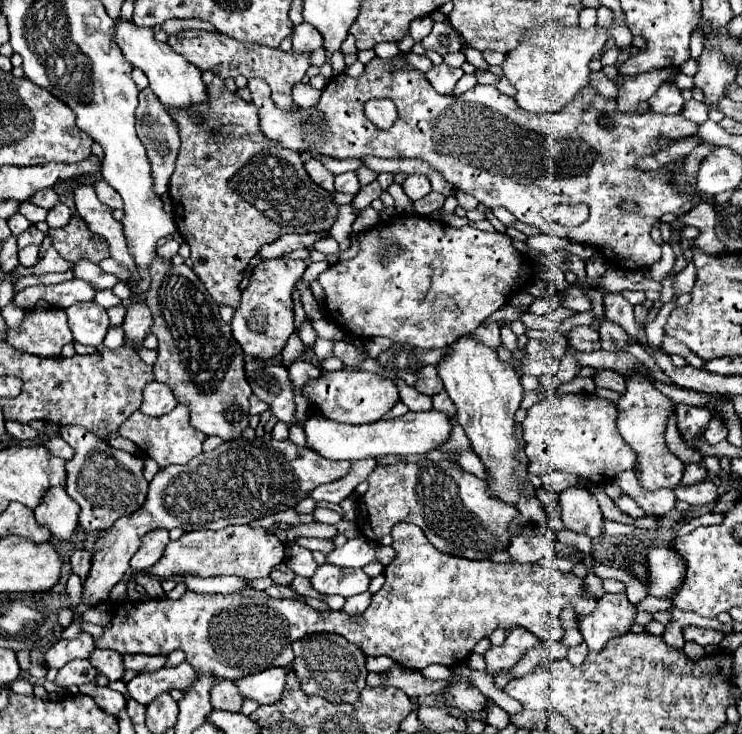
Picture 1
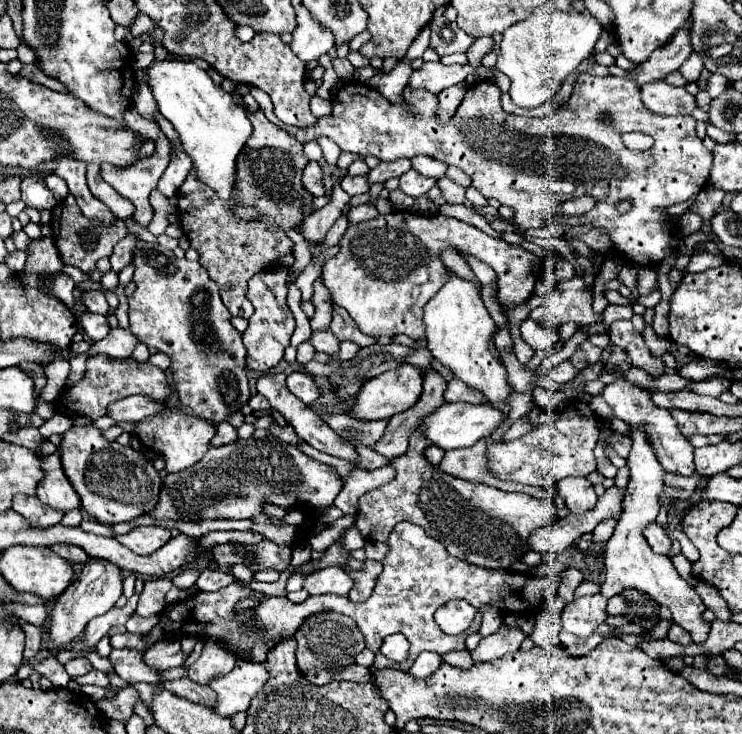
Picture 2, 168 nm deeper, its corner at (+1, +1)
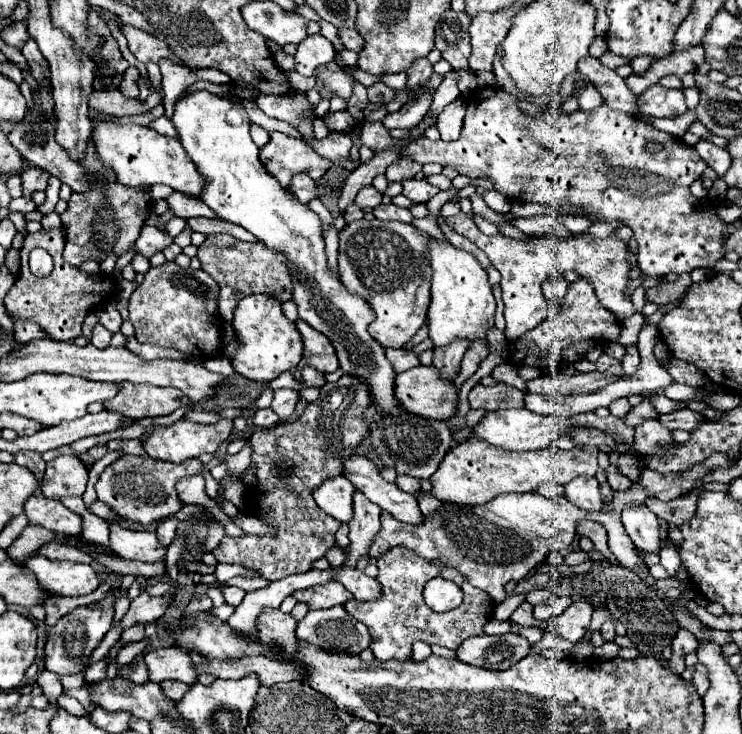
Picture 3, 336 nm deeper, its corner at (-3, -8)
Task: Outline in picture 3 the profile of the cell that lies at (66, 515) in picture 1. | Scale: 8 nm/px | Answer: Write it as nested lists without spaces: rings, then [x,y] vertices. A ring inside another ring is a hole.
[[[60,455],[46,463],[42,479],[42,495],[62,501],[66,497],[82,497],[86,491],[88,471],[78,457]]]

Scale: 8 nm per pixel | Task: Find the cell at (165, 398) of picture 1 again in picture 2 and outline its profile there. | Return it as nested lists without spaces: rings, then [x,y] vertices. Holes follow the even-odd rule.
[[[130,396],[120,402],[112,402],[112,406],[108,406],[108,416],[114,418],[116,422],[128,422],[128,420],[136,422],[160,410],[164,410],[164,406],[160,406],[158,402],[152,402],[146,396]]]

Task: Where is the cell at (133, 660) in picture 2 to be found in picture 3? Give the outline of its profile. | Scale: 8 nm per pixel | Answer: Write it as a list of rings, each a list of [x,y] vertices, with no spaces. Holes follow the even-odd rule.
[[[154,649],[142,657],[148,667],[148,681],[182,681],[186,685],[196,683],[196,671],[188,653],[178,649]]]

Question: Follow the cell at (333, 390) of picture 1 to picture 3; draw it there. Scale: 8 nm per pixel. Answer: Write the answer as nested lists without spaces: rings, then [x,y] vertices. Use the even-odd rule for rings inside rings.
[[[418,365],[396,375],[394,397],[398,405],[412,415],[446,421],[456,409],[458,391],[452,383],[444,383],[444,379],[436,375],[436,367]]]

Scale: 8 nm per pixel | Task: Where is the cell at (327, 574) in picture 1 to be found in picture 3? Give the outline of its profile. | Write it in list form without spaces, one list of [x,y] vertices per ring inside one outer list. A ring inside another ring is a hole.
[[[338,581],[324,583],[320,587],[304,589],[304,591],[296,591],[294,597],[298,601],[308,603],[310,609],[328,609],[334,605],[344,605],[348,599],[352,599],[352,595],[346,591],[346,587],[340,585]]]

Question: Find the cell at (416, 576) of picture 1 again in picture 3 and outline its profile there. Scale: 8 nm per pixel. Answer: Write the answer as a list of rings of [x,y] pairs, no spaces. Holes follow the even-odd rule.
[[[392,547],[388,553],[384,553],[378,561],[378,581],[382,585],[382,597],[376,603],[360,603],[358,599],[350,599],[346,603],[346,611],[356,617],[360,623],[364,623],[372,637],[372,653],[378,661],[406,661],[412,657],[412,643],[424,641],[428,645],[442,645],[448,649],[458,649],[462,641],[474,635],[482,635],[482,627],[488,621],[488,617],[494,611],[494,605],[490,607],[488,593],[474,587],[468,577],[464,577],[456,567],[442,565],[438,561],[426,561],[418,553],[410,551],[408,547]],[[432,577],[444,577],[454,581],[464,591],[464,601],[458,609],[436,613],[432,611],[422,597],[424,585]]]

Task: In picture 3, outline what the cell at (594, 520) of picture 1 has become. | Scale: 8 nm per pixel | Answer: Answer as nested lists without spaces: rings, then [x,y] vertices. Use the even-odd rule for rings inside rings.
[[[594,477],[572,479],[572,483],[566,485],[566,499],[576,503],[576,507],[584,511],[600,511],[600,507],[604,505],[602,495],[600,495],[600,485]]]

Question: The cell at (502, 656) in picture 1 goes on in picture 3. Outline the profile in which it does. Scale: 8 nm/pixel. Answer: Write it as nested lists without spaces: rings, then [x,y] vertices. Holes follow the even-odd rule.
[[[506,633],[498,637],[490,637],[490,635],[472,637],[466,639],[456,649],[458,661],[474,667],[498,669],[498,671],[510,669],[528,653],[530,653],[530,643],[516,633]]]

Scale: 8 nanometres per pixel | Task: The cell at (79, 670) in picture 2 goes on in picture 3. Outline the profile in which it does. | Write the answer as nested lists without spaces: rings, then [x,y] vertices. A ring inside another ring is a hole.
[[[98,661],[98,663],[92,663],[88,669],[86,669],[86,679],[88,683],[98,683],[106,677],[106,663],[104,661]]]

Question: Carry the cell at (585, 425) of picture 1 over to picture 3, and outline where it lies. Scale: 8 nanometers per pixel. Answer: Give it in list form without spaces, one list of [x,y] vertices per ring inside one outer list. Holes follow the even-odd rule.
[[[466,439],[450,449],[438,471],[430,477],[432,495],[440,501],[460,505],[484,505],[504,493],[534,493],[544,483],[566,485],[574,477],[594,477],[598,471],[598,449],[590,445],[576,445],[572,449],[558,449],[554,445],[536,451],[492,451],[484,443]]]

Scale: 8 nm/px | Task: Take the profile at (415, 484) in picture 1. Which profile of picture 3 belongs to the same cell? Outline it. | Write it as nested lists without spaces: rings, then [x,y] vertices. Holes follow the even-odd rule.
[[[508,493],[498,495],[486,505],[468,507],[468,505],[456,505],[456,503],[442,503],[440,509],[424,517],[420,525],[410,525],[394,519],[388,515],[388,511],[382,511],[380,521],[382,527],[372,543],[372,557],[382,557],[390,547],[406,545],[408,549],[416,551],[428,561],[440,561],[446,565],[456,565],[460,573],[464,573],[476,587],[488,591],[492,601],[500,605],[508,593],[504,591],[504,585],[508,581],[520,581],[524,579],[538,563],[542,563],[550,553],[568,549],[576,535],[576,523],[580,519],[594,519],[606,527],[610,533],[610,551],[612,555],[630,571],[640,573],[644,563],[636,555],[632,541],[628,539],[620,519],[612,519],[612,515],[600,515],[600,513],[586,513],[580,511],[574,503],[570,503],[566,497],[558,499],[546,499],[538,493],[522,495],[522,493]]]

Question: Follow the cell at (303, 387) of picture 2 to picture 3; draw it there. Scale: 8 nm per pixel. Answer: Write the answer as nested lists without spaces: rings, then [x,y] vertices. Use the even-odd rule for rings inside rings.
[[[278,389],[274,391],[274,401],[272,401],[272,409],[280,419],[288,419],[298,403],[298,391],[294,389]]]

